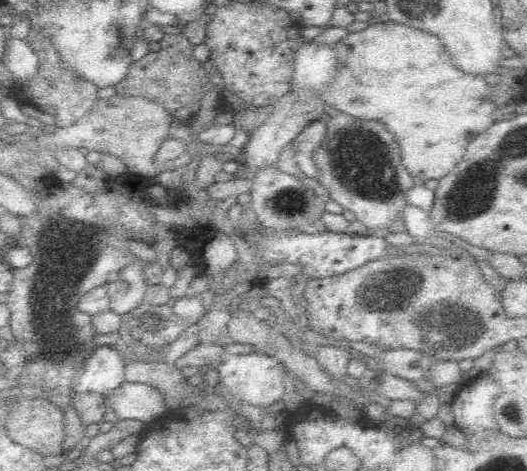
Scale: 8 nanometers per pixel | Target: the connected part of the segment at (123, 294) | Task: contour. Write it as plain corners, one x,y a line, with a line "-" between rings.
138,261
119,273
119,278
105,284
109,297
109,309
122,316
129,314
144,298
146,287
144,274

